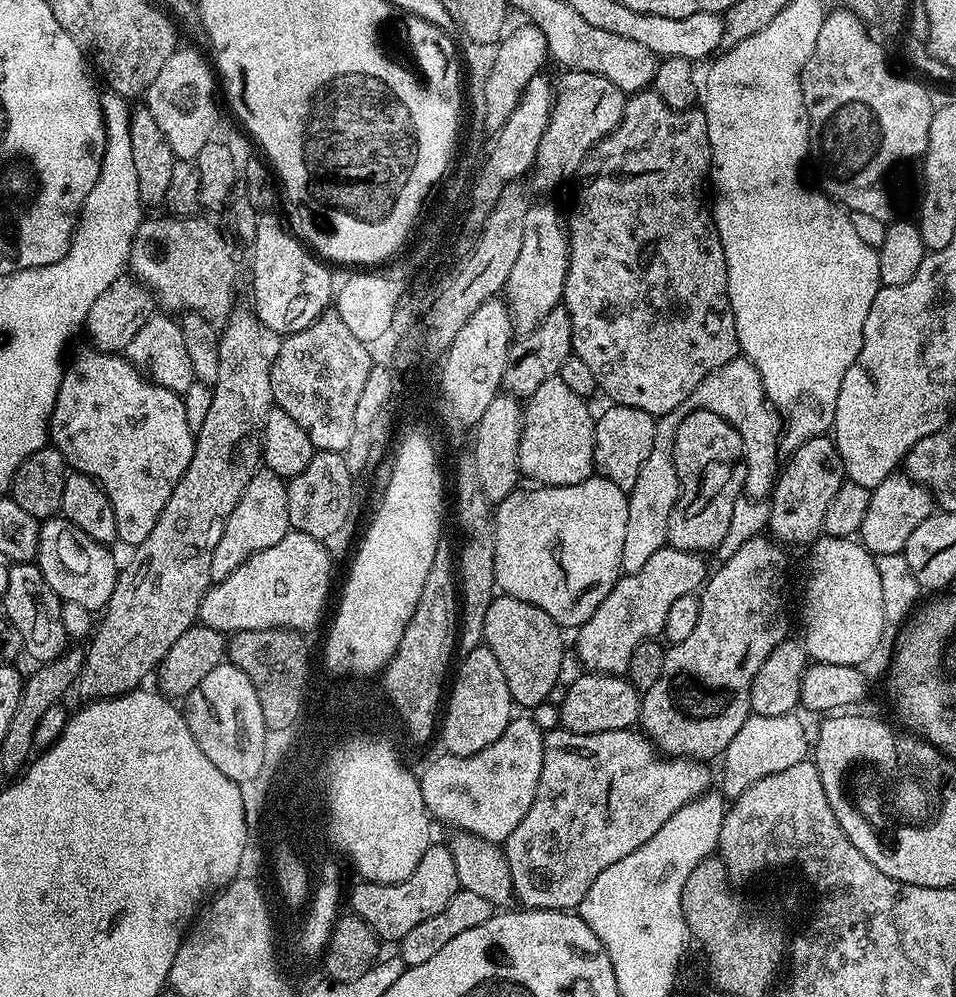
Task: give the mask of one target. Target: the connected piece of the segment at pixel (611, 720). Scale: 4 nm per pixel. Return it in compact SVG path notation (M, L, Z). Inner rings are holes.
M585 671L566 690L566 700L559 707L560 728L574 734L602 734L610 730L632 728L640 718L641 693L624 676L607 676Z

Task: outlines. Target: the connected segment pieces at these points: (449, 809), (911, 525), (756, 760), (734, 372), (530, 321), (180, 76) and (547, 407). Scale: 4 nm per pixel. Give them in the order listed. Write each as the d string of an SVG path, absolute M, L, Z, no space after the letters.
M517 715L502 730L502 734L486 750L478 750L478 754L469 756L440 757L423 773L419 773L422 798L426 802L429 813L437 821L449 824L449 829L469 832L478 838L486 838L490 842L503 845L504 841L514 834L518 822L526 818L526 810L530 810L530 802L534 802L534 794L538 790L538 778L542 774L542 750L544 749L544 732L527 715Z
M893 474L881 482L877 488L870 491L870 506L866 506L866 518L862 518L862 526L858 539L867 552L873 556L882 554L903 553L906 538L910 533L931 516L934 511L932 493L912 480L906 474Z
M795 713L749 715L722 757L722 762L725 762L724 782L720 788L725 797L736 799L754 782L786 770L807 757L804 726L798 717Z
M737 358L714 370L694 390L694 394L690 394L687 407L710 410L726 418L726 422L730 422L730 426L738 430L742 438L746 466L743 495L751 496L753 500L771 497L778 475L776 456L778 457L778 445L782 435L782 417L778 409L768 401L768 395L762 386L762 378L752 365L752 361Z
M533 203L526 214L526 226L522 236L522 250L510 269L510 278L504 285L508 311L517 333L534 330L550 310L563 301L566 270L568 269L568 234L565 221L556 213L552 204Z
M177 47L170 58L166 58L166 66L158 70L158 78L154 78L146 93L146 107L150 114L154 114L158 126L162 126L162 134L166 134L166 142L170 142L175 159L195 161L198 150L213 139L216 92L218 96L218 80L213 65L209 61L207 64L203 54L192 48Z
M559 374L546 378L534 394L527 397L523 405L524 425L520 431L520 445L518 446L518 462L521 473L528 476L529 481L540 486L555 486L557 484L577 484L587 480L593 475L594 465L592 455L596 445L596 425L594 423L594 412L588 409L589 401L585 397L574 394L574 390L569 390L566 382L562 382Z

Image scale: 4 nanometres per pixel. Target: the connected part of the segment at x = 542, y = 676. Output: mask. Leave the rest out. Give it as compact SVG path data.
M497 595L486 610L483 632L483 647L498 658L502 674L506 674L506 686L510 686L513 705L531 710L545 703L555 683L562 680L560 671L564 668L564 636L560 625L538 610L530 602L522 602L513 596Z

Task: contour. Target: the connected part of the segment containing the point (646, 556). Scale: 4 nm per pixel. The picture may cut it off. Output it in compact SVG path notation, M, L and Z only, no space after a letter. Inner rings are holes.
M671 412L659 417L656 422L656 437L650 450L650 458L646 458L642 470L638 470L638 478L632 491L628 493L628 509L630 518L626 518L626 542L622 542L621 569L625 573L637 572L650 562L660 548L668 544L668 523L670 514L680 497L680 479L674 470L674 434L680 425L681 413Z

